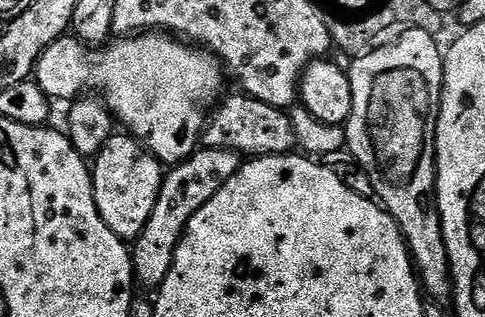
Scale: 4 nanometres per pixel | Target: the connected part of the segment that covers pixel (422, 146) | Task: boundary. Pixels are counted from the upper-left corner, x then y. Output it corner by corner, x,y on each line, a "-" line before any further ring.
409,30
368,56
353,59
348,66
351,82
351,114
344,123
348,154
372,184
377,201
396,220
406,238
410,259
418,275
421,289
431,299
449,299
452,294
450,261
444,244
442,217
438,211
438,172
434,141
438,131
438,109
442,103
443,51
438,51
439,39
427,30

